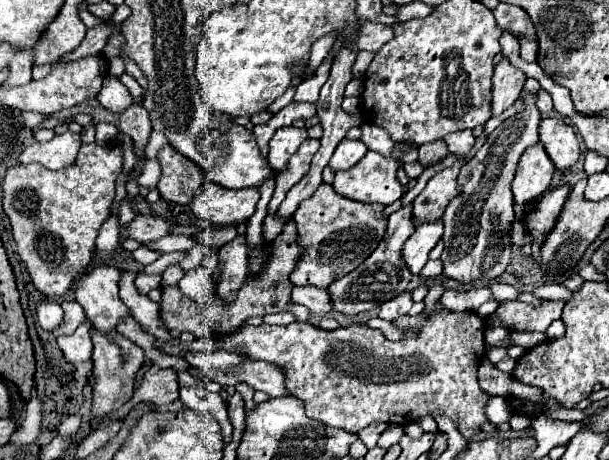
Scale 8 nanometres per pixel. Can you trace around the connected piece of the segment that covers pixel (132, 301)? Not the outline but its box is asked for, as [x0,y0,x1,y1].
[120,270,174,340]

